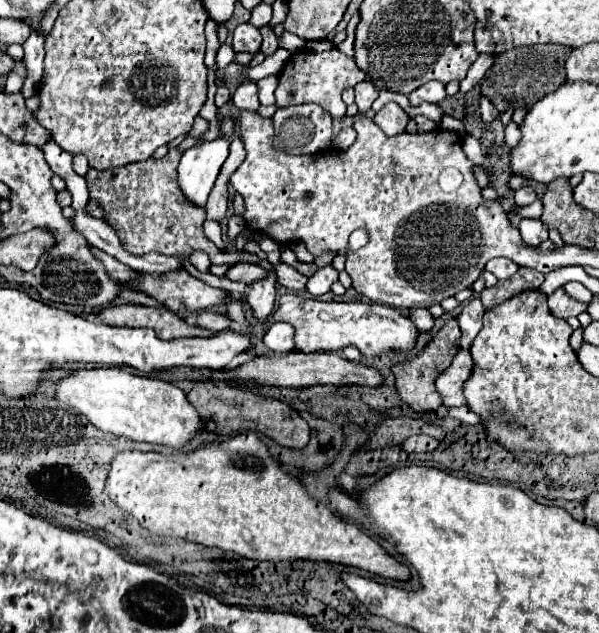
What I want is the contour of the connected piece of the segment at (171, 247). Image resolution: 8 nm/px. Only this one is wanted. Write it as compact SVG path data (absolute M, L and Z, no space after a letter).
M170 149L162 159L148 159L142 163L130 163L106 171L88 169L86 183L90 189L90 201L96 201L104 211L104 221L118 233L122 247L132 255L144 253L162 253L176 257L184 263L194 251L206 251L214 265L232 265L236 261L260 265L265 270L274 266L267 260L247 251L224 253L214 243L204 237L202 223L206 219L206 211L194 207L178 189L176 183L176 167L182 157L180 149Z

